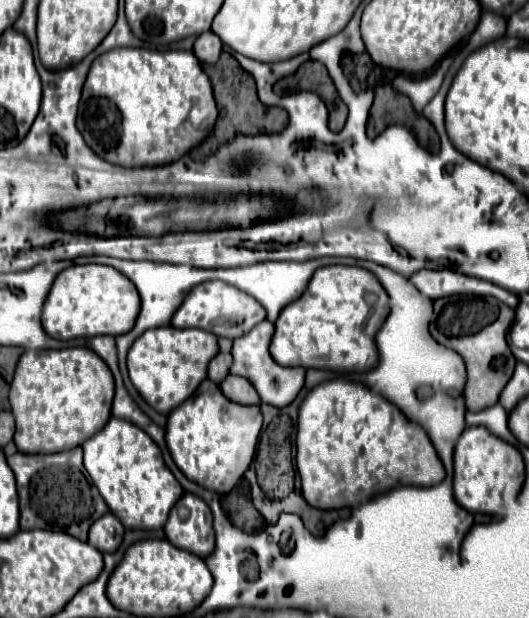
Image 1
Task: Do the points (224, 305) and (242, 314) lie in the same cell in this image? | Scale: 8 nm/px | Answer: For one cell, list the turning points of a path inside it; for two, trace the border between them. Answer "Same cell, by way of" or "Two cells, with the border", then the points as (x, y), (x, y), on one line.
Same cell, by way of (234, 305)

